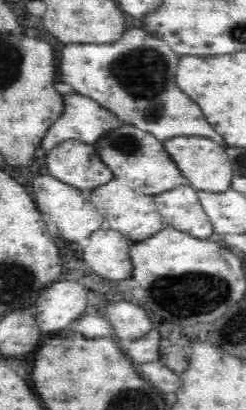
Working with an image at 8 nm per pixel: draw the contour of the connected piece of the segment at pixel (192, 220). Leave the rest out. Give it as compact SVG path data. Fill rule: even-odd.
M181 185L153 196L156 211L167 224L196 238L216 238L212 223L204 212L196 189Z

